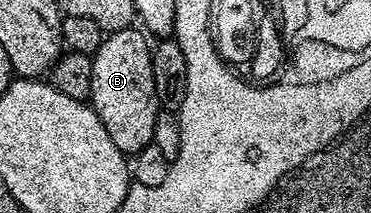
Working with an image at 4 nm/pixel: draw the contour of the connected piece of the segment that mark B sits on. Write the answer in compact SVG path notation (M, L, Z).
M129 26L124 31L110 32L91 56L93 81L89 106L101 117L101 125L105 125L113 145L128 157L151 144L153 125L161 110L153 85L151 48L148 36Z

